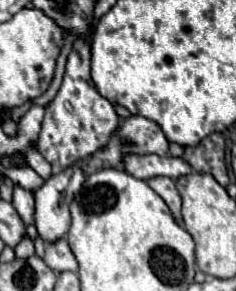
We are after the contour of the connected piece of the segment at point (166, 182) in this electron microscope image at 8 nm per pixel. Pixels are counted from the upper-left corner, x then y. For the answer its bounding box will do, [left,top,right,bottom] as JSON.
[147,177,183,225]

